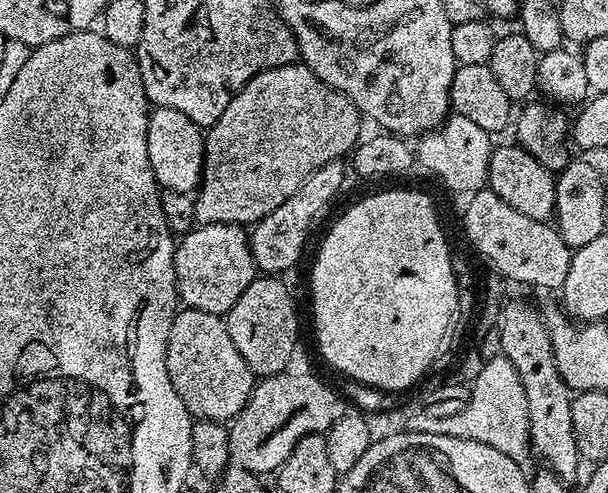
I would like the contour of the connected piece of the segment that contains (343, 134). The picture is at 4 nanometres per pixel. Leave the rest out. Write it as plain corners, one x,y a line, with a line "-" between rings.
302,61
281,65
273,69
265,69
261,73
257,73
235,94
233,101
229,101
225,113
221,113
221,117
217,117
214,125
206,128
203,182
199,184
197,194
194,196
196,224
237,223
240,225
254,225
258,223
260,219
264,219
269,213
273,213
273,209
277,209
277,205
285,205
285,201
289,201
289,197
293,197
293,193
297,193
297,189
301,189
301,185
314,171
321,169
327,163
342,160
344,158
342,155
347,150
348,154
360,142
361,136
364,134
364,132
362,133
363,123
365,124
365,119
359,106
349,96
342,95
340,91
317,78
307,68
307,64

